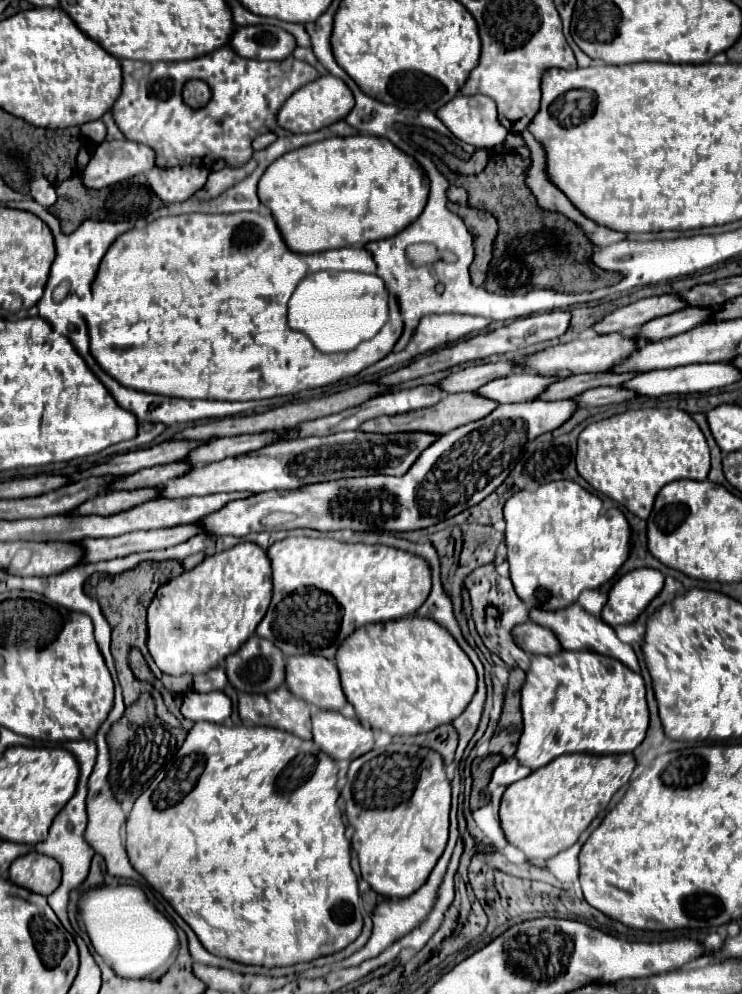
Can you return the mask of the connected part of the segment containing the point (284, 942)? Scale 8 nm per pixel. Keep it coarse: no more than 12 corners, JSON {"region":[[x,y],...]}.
{"region":[[195,723],[127,817],[209,953],[363,929],[337,763]]}

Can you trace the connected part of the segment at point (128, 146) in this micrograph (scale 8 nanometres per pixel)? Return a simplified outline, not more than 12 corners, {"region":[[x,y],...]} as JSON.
{"region":[[103,141],[81,171],[87,189],[147,173],[147,145]]}

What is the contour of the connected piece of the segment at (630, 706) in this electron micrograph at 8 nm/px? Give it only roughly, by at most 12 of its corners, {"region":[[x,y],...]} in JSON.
{"region":[[531,657],[515,757],[629,753],[643,677],[613,657]]}

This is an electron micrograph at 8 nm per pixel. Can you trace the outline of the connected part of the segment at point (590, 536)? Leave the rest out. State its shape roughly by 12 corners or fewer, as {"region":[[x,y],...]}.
{"region":[[573,481],[505,503],[511,581],[557,611],[629,557],[617,507]]}

